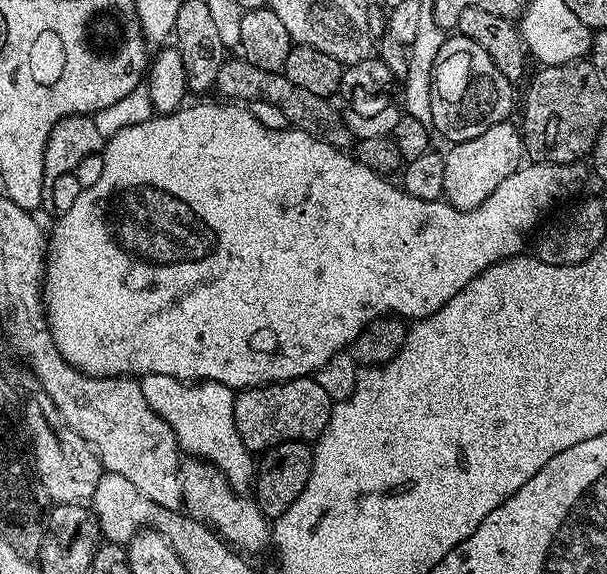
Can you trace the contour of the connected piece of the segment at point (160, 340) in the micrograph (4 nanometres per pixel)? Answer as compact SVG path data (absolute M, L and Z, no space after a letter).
M237 103L221 104L225 105L186 104L184 107L174 111L174 113L154 115L141 125L123 127L123 129L118 131L113 137L108 138L103 145L105 166L102 167L101 174L94 179L93 185L87 186L86 189L70 203L69 210L54 223L53 233L51 229L51 232L48 234L45 280L43 282L45 321L49 324L51 339L55 343L55 347L59 347L59 355L63 355L63 359L67 359L67 363L74 365L79 371L89 373L93 377L124 377L128 375L134 379L140 378L147 373L158 373L159 375L178 377L181 381L188 381L190 383L214 381L215 383L226 385L229 389L234 391L256 389L274 381L290 381L296 377L307 377L316 374L317 369L323 367L323 363L327 363L327 359L331 359L336 353L348 350L350 346L352 346L355 338L358 337L372 321L377 320L378 317L388 317L392 315L398 319L420 319L422 317L435 315L435 311L439 311L439 307L443 307L452 297L459 295L459 291L463 291L463 287L467 287L467 283L471 283L471 279L475 279L479 276L488 265L493 265L497 261L503 261L506 257L518 256L518 254L524 250L521 248L525 245L525 236L527 236L529 232L530 236L530 234L538 228L542 218L554 208L552 205L555 204L560 197L571 196L581 185L580 168L582 166L580 164L550 165L548 163L532 163L533 165L529 165L529 163L525 163L511 175L507 175L507 179L503 179L503 183L499 183L499 187L495 187L495 191L491 195L487 195L487 199L483 199L483 203L479 203L479 207L475 207L474 209L457 209L454 205L450 205L449 202L444 199L438 199L436 201L415 199L415 195L411 195L400 184L394 183L394 185L392 185L392 183L389 182L392 180L386 179L382 174L368 169L362 161L357 160L356 156L350 155L344 149L337 149L333 145L328 145L325 141L320 141L319 138L315 135L311 135L307 131L303 131L296 127L268 129L267 127L263 127L263 123L259 123L259 119L255 119L255 115L248 108L242 107Z

